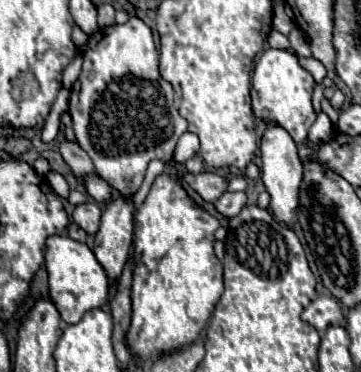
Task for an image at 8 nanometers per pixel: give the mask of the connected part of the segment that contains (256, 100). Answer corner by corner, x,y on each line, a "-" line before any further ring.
266,49
258,59
252,75
252,113
262,123
276,123
284,127
298,147
306,143
306,133
316,119
312,109
312,89
314,89
312,75
298,65
298,59
292,53
280,49

